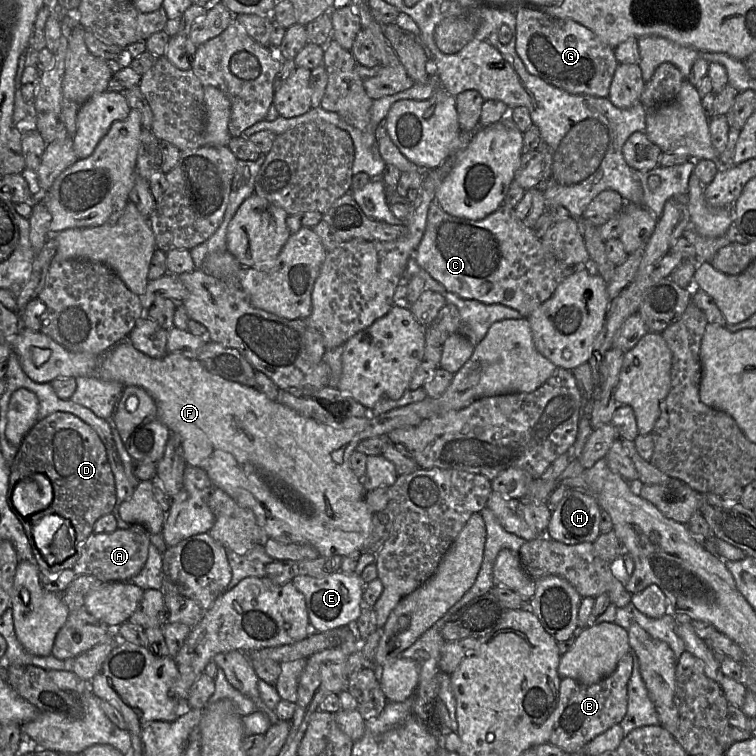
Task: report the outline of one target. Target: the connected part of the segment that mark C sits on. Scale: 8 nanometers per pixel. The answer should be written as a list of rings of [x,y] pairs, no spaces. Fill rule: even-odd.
[[[436,200],[433,201],[429,207],[426,230],[416,250],[415,262],[420,268],[425,270],[434,280],[443,285],[447,291],[453,292],[464,299],[478,300],[485,304],[502,304],[511,307],[519,311],[521,315],[525,318],[529,318],[529,316],[543,302],[548,300],[556,290],[557,286],[564,279],[572,275],[577,268],[575,266],[565,265],[564,263],[558,261],[555,256],[543,245],[542,239],[538,238],[534,234],[533,229],[524,225],[522,221],[516,216],[515,208],[511,208],[506,206],[505,204],[502,204],[496,211],[489,214],[484,219],[468,220],[448,214],[441,208],[441,206]]]

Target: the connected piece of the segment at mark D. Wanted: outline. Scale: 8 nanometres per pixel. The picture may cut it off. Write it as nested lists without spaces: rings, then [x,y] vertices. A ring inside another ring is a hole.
[[[54,412],[47,417],[38,420],[34,426],[24,436],[19,445],[19,450],[10,466],[9,476],[9,500],[14,493],[17,484],[31,474],[40,473],[45,475],[53,486],[53,501],[46,509],[33,514],[29,519],[23,517],[15,508],[13,512],[22,524],[28,537],[31,551],[41,575],[55,576],[65,569],[72,569],[80,557],[84,544],[90,534],[93,533],[94,523],[103,515],[112,512],[116,502],[116,490],[114,476],[107,459],[106,449],[97,433],[85,422],[73,414],[67,412]],[[57,514],[68,519],[75,529],[76,542],[74,544],[75,554],[61,563],[49,565],[43,555],[38,550],[33,540],[33,525],[48,515]]]

